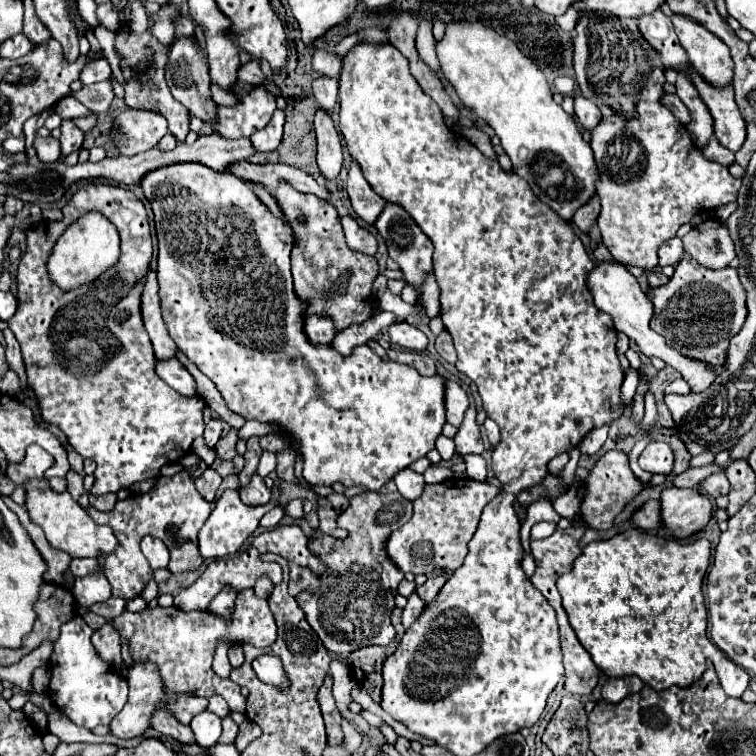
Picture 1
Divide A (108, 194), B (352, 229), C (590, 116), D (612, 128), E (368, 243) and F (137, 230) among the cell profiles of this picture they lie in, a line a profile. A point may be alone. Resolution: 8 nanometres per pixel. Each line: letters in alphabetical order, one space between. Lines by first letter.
A F
B E
C
D

